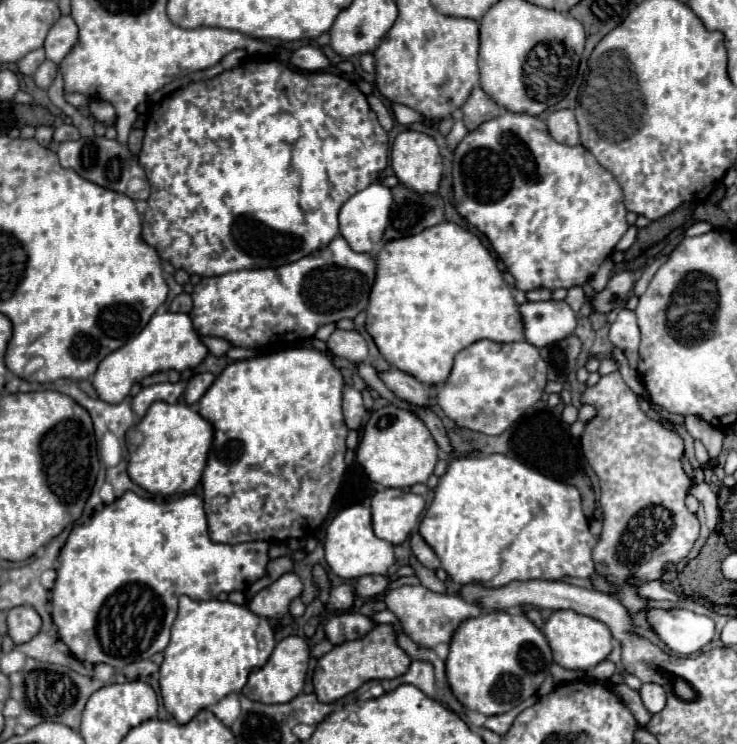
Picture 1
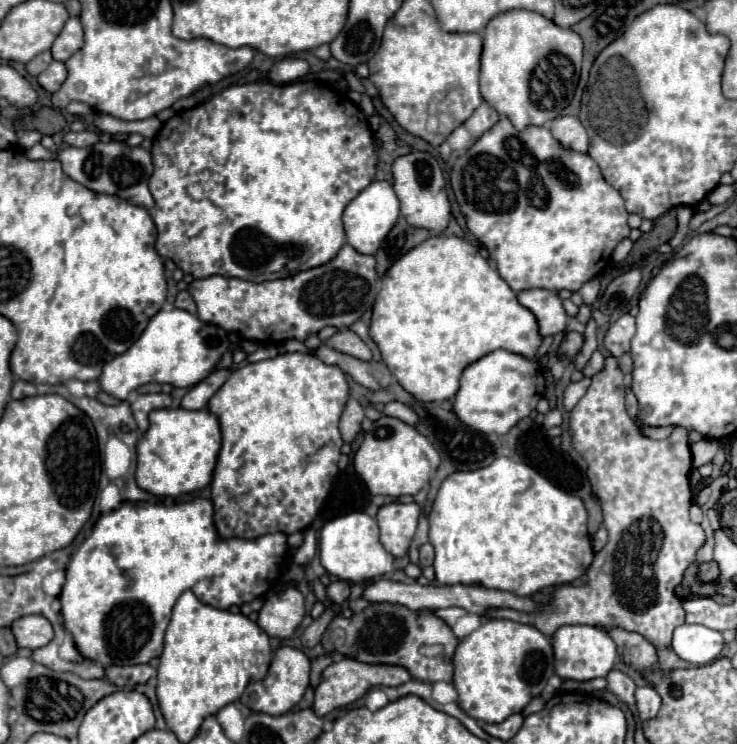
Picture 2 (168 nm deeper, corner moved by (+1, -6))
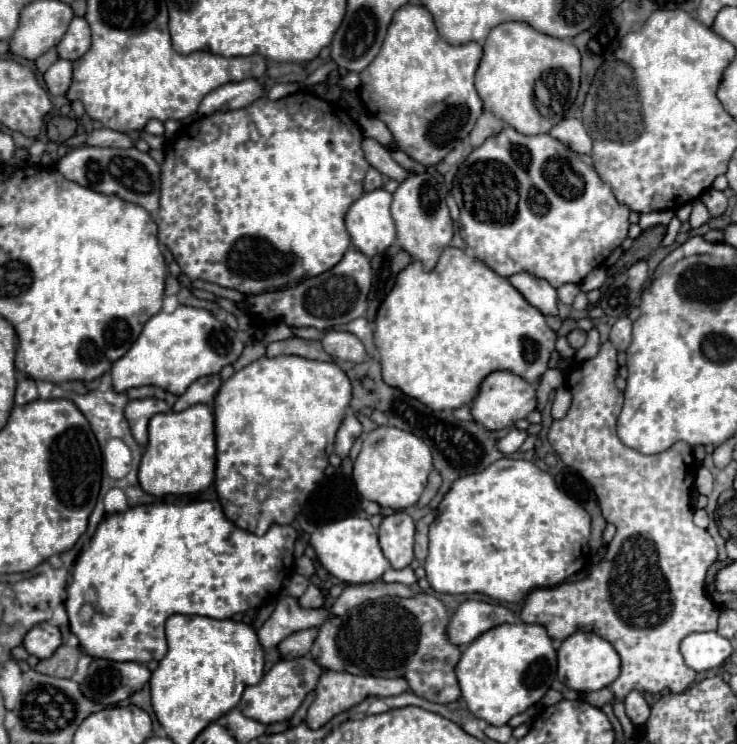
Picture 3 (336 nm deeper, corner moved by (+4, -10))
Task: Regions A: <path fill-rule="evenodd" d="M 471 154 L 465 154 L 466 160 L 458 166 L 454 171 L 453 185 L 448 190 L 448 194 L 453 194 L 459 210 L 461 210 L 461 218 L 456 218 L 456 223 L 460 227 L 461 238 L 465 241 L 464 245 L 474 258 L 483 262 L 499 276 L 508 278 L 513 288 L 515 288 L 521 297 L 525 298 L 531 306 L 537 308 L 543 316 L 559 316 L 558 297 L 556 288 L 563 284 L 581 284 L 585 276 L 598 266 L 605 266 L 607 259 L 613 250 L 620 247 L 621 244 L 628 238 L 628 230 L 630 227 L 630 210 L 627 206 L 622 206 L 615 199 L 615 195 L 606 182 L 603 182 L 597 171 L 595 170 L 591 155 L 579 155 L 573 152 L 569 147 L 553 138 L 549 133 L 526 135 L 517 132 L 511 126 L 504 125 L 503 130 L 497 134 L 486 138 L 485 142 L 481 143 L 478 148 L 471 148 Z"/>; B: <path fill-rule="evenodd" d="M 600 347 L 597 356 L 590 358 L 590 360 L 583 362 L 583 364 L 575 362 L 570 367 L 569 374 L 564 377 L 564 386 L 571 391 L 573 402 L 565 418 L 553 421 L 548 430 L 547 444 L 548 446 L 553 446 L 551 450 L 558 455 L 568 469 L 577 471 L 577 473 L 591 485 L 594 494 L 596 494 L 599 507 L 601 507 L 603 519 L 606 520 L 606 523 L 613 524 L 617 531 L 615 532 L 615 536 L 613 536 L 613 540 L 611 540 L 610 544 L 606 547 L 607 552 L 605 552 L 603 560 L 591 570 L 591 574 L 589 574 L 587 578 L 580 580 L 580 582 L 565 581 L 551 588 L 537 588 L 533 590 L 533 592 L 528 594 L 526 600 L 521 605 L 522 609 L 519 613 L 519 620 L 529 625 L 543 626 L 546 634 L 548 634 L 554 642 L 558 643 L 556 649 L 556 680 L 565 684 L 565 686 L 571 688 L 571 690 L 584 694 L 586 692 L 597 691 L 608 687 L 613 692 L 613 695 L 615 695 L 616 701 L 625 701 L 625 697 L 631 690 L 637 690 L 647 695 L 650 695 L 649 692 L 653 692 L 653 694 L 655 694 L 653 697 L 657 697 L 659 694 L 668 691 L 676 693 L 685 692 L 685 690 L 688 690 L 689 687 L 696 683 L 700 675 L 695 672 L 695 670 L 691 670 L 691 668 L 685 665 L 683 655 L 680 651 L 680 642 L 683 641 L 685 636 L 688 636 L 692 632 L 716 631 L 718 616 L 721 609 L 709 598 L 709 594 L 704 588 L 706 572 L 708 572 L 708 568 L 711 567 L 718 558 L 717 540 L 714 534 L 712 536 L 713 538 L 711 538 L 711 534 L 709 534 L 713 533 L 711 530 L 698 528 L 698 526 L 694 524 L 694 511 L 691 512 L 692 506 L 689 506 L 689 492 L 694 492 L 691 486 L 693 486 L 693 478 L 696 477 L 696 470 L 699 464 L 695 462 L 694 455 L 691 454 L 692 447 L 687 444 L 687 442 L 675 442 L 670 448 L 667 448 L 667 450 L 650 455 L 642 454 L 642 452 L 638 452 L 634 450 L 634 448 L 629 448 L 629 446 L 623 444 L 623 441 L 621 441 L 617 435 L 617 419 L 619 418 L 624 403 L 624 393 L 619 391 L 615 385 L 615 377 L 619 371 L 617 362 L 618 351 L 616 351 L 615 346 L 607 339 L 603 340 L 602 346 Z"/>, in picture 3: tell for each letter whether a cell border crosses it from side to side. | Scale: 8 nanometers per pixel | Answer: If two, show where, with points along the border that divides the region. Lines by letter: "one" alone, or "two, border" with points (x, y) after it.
A: two, border (508, 278), (514, 273), (528, 272), (534, 276), (541, 277), (555, 288)
B: two, border (557, 642), (579, 629), (594, 631), (604, 637), (619, 657), (619, 672), (608, 687)

